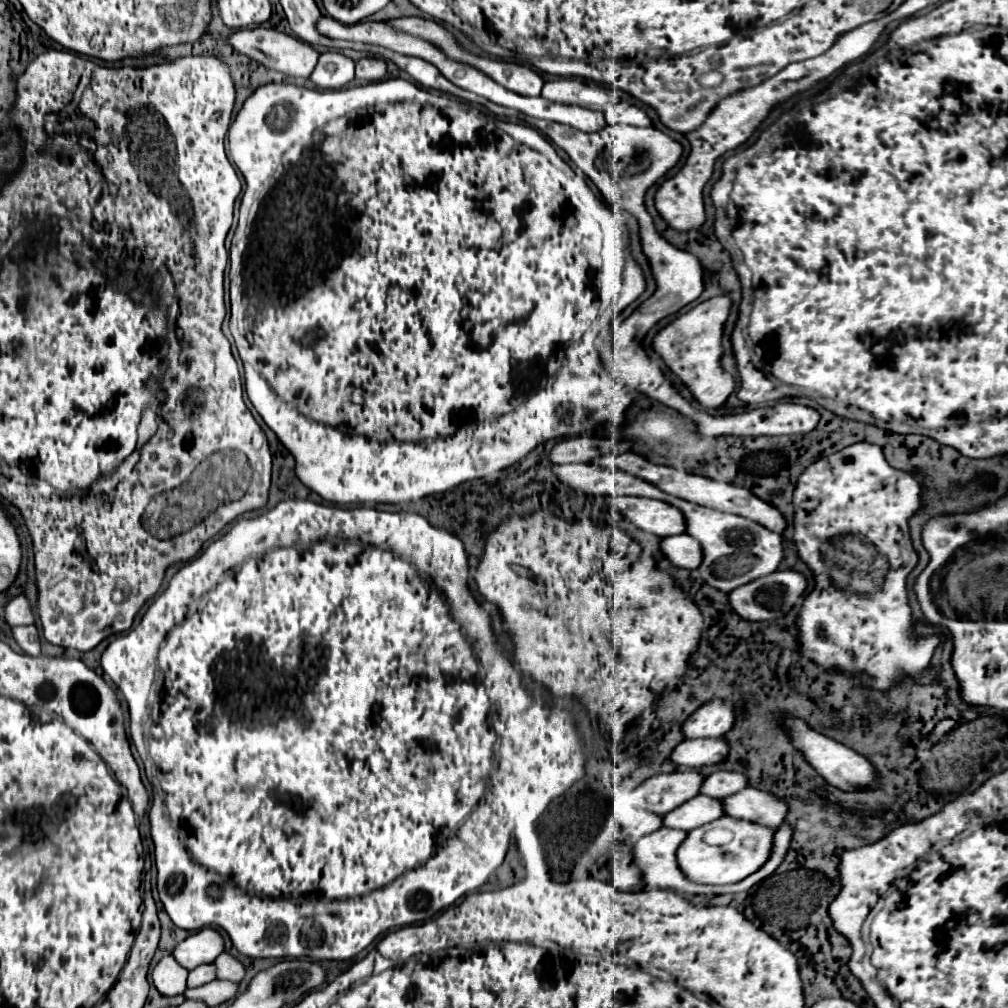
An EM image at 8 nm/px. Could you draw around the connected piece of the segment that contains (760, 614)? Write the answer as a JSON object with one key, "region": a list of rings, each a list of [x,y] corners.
{"region":[[[778,569],[776,573],[758,577],[756,581],[750,581],[748,585],[740,585],[740,589],[732,589],[732,593],[728,593],[728,601],[732,609],[746,621],[766,621],[766,619],[778,619],[790,613],[794,605],[798,603],[800,595],[804,593],[804,589],[806,589],[806,579],[798,571]]]}

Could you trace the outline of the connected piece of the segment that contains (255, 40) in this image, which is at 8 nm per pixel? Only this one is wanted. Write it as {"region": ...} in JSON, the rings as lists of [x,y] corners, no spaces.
{"region":[[[264,27],[234,31],[226,39],[226,43],[234,51],[238,51],[238,53],[242,53],[242,55],[258,61],[258,63],[262,63],[268,69],[280,71],[280,73],[284,73],[288,77],[304,77],[304,79],[308,79],[310,73],[316,67],[316,61],[318,61],[318,51],[314,47],[310,47],[310,45],[306,45],[306,43],[290,37],[290,35],[284,35],[284,33],[274,31],[274,29],[264,29]]]}

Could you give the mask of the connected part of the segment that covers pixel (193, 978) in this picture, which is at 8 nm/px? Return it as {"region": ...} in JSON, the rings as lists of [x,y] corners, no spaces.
{"region":[[[200,965],[188,973],[188,987],[200,987],[216,979],[216,967],[214,965]]]}

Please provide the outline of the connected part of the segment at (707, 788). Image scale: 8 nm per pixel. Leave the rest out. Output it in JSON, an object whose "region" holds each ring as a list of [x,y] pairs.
{"region":[[[716,771],[712,775],[708,775],[700,787],[700,793],[706,797],[728,797],[738,793],[740,789],[744,789],[748,783],[748,779],[742,773],[734,773],[734,771]]]}

